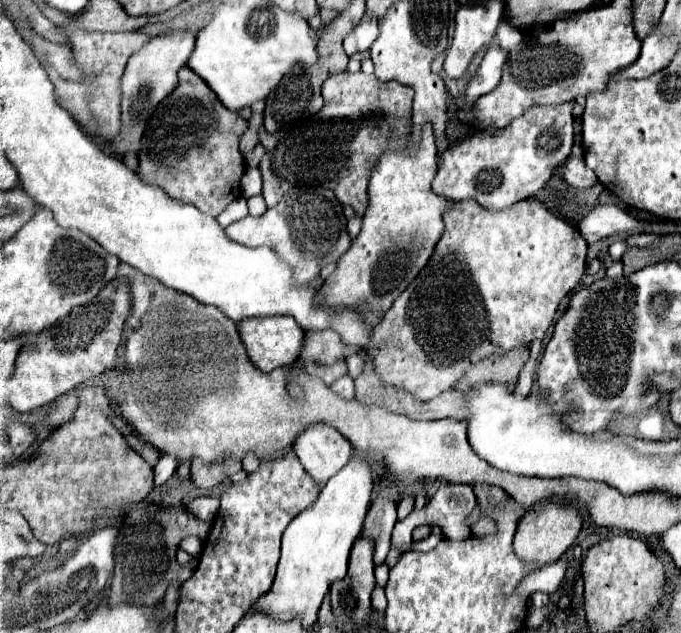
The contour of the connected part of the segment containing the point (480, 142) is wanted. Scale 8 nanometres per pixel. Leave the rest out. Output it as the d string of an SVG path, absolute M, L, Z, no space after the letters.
M573 103L531 107L497 135L473 135L443 151L433 191L451 201L473 199L485 209L499 211L533 197L549 181L555 167L571 155L571 145Z

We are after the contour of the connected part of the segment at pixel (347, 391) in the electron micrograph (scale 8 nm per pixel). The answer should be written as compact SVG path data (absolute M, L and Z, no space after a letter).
M343 375L341 379L337 379L337 381L331 385L331 389L333 389L335 393L339 393L341 397L345 397L345 399L353 399L353 379L351 379L349 375Z

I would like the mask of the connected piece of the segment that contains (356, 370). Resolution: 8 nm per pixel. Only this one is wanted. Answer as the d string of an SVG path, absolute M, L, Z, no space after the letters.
M355 353L355 355L349 355L347 357L347 369L349 369L349 375L355 379L361 371L363 371L363 357L359 355L359 353Z

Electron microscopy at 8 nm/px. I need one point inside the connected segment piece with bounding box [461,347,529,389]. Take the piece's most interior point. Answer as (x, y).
(504, 366)

